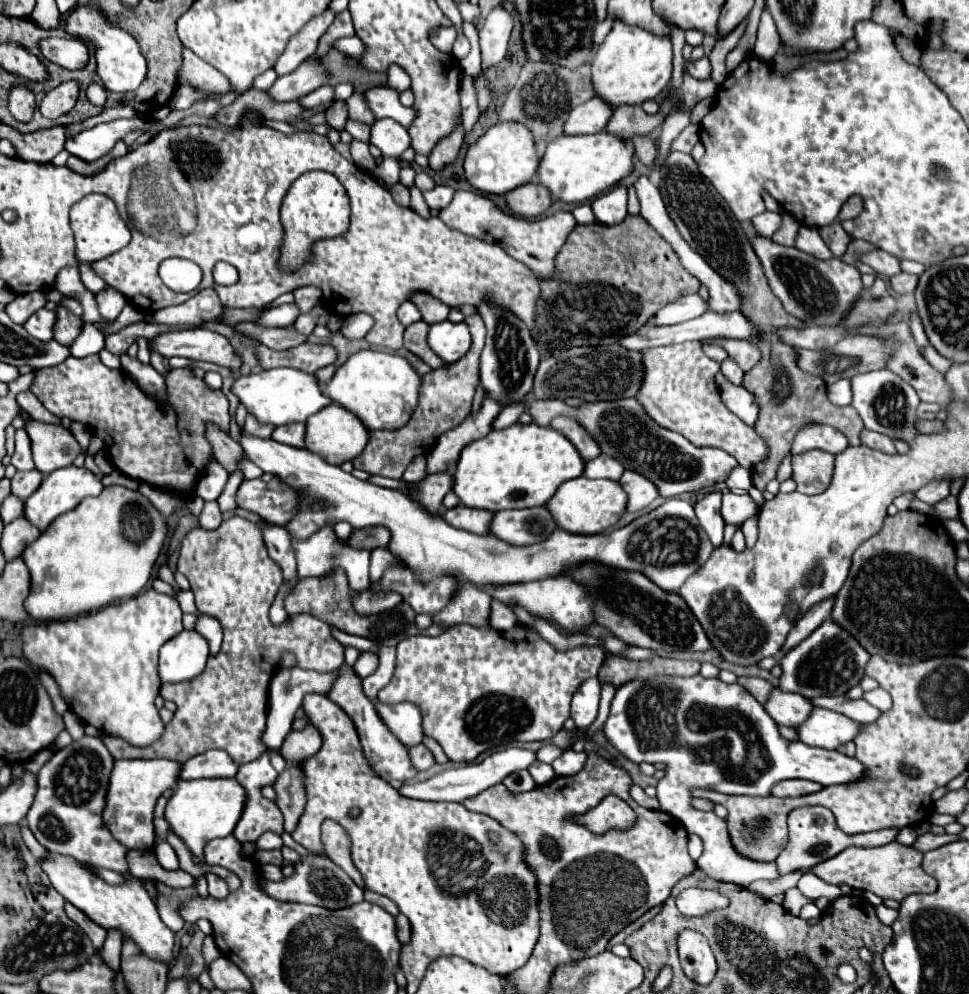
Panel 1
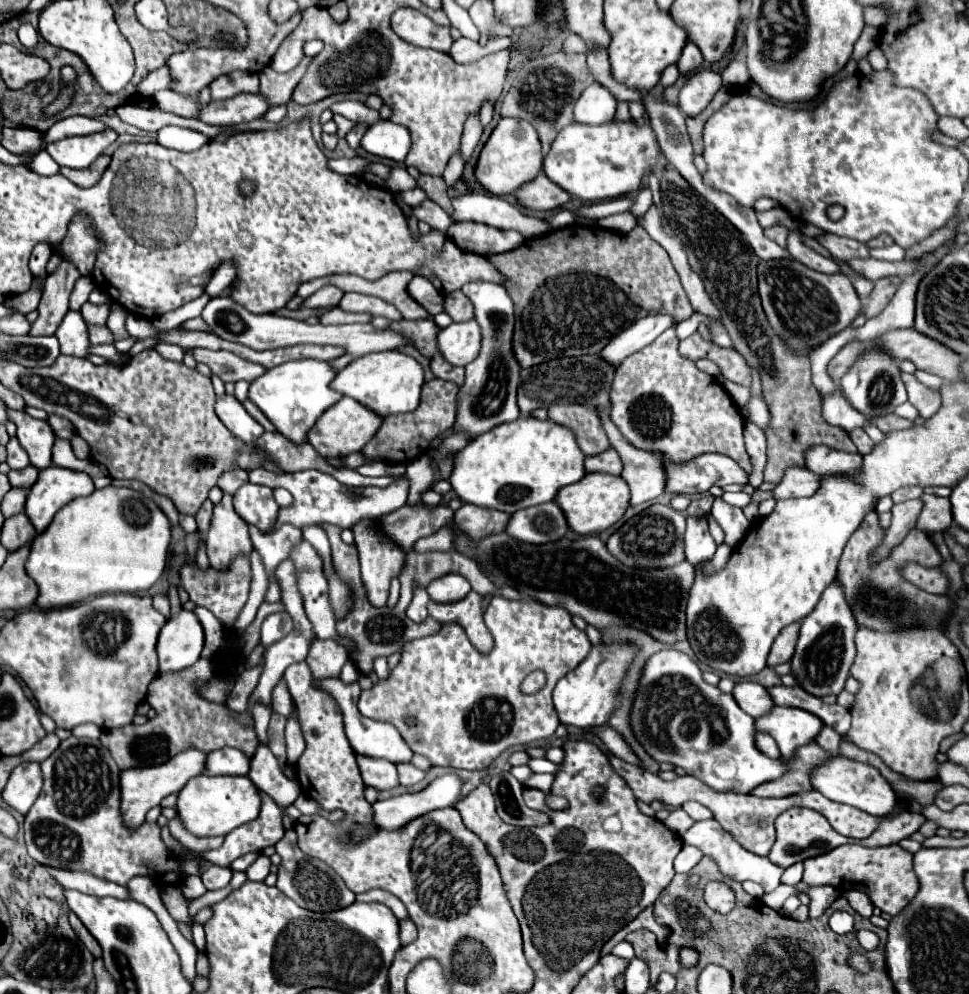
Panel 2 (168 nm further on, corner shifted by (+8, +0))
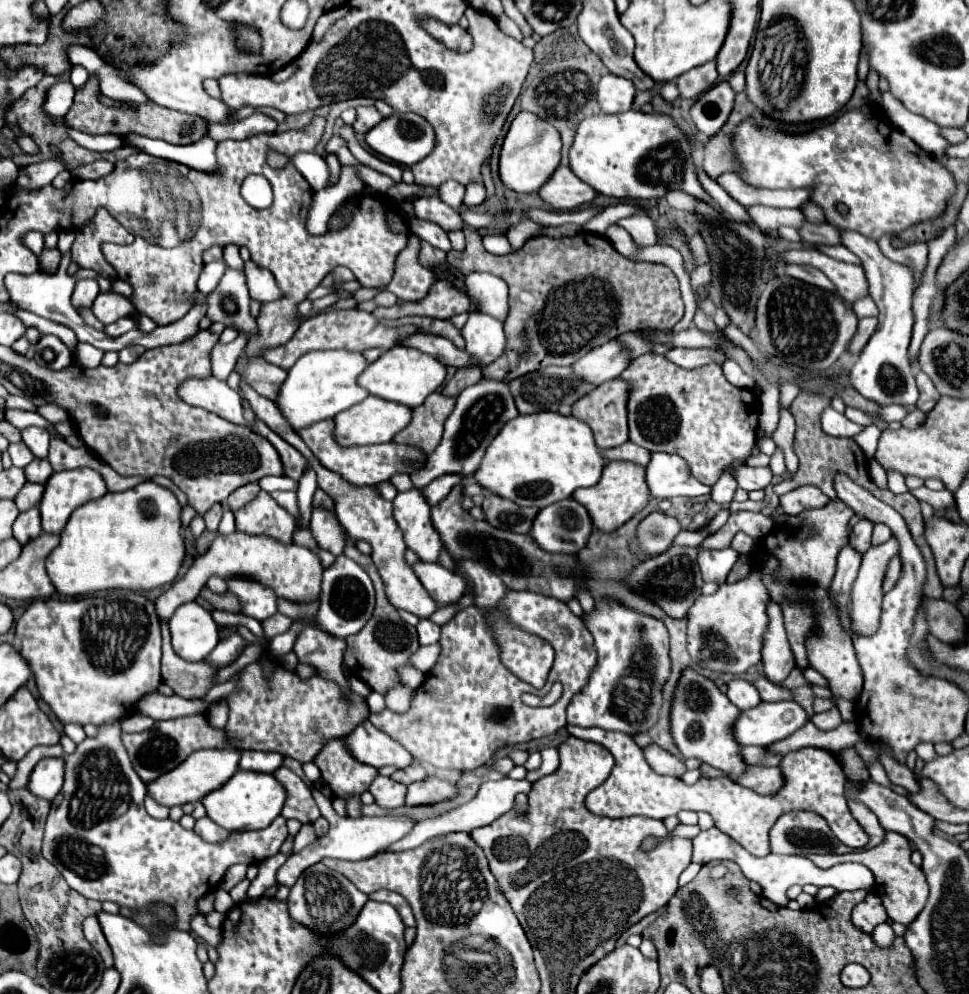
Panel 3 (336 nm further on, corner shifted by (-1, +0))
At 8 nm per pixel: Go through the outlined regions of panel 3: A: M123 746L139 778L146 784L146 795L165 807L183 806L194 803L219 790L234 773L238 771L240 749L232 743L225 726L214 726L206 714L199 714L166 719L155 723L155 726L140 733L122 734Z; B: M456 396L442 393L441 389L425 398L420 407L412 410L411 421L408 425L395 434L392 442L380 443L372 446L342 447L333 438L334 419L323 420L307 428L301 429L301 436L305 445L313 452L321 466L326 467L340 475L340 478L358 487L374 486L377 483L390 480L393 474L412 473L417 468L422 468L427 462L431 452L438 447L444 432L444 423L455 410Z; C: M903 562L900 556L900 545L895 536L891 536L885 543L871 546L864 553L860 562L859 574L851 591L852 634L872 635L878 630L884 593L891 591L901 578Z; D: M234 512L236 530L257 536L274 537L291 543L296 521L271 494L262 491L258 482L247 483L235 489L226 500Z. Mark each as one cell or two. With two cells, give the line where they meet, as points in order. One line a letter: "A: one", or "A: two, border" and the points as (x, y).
A: two, border (239, 751), (227, 748), (194, 750), (171, 770), (160, 774), (146, 784)
B: two, border (392, 442), (413, 446), (421, 450), (428, 457)
C: two, border (899, 556), (896, 555), (887, 564), (882, 581), (882, 590), (884, 592)
D: two, border (259, 489), (249, 502), (233, 511)

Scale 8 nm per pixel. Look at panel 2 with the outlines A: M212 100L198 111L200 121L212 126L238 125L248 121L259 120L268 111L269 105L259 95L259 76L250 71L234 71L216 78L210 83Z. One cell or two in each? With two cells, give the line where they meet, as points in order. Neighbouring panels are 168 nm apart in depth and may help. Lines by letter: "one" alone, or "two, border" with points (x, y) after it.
A: two, border (258, 95), (256, 93), (241, 94), (226, 99), (212, 100)

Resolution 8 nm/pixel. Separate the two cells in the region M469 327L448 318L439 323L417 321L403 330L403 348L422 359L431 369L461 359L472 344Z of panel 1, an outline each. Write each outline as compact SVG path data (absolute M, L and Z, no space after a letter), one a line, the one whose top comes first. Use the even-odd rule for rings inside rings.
M448 318L439 323L432 323L427 332L428 347L445 363L458 361L466 355L472 344L468 328L466 323L453 323Z
M423 320L417 321L410 326L405 326L403 330L403 348L417 355L431 369L436 369L444 366L445 362L433 354L433 351L428 347L426 339L429 328L430 324L425 323Z

